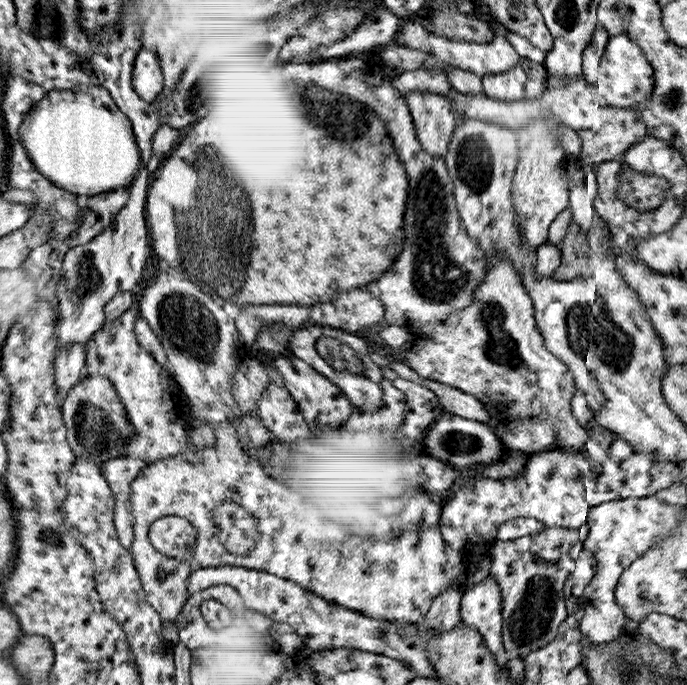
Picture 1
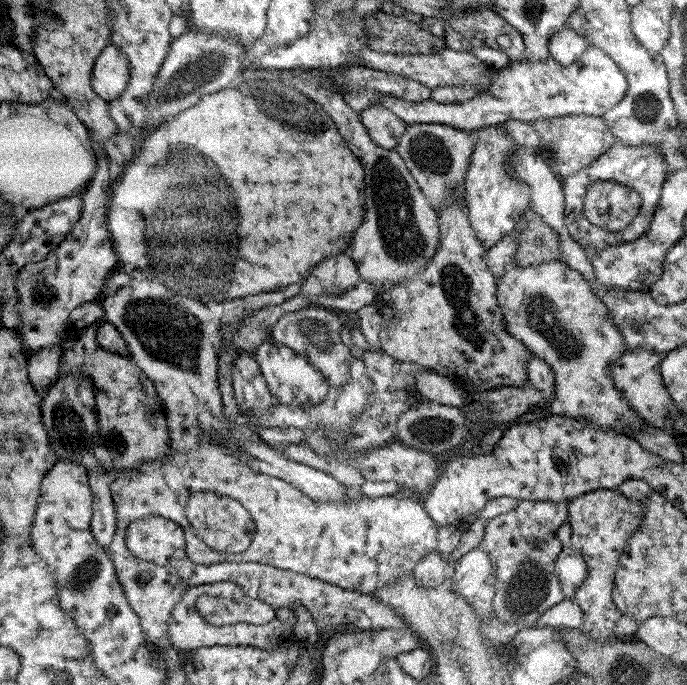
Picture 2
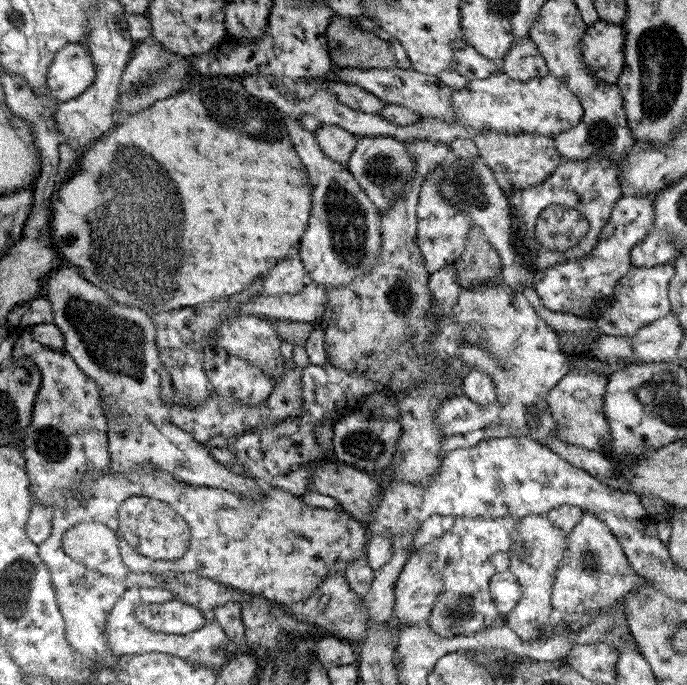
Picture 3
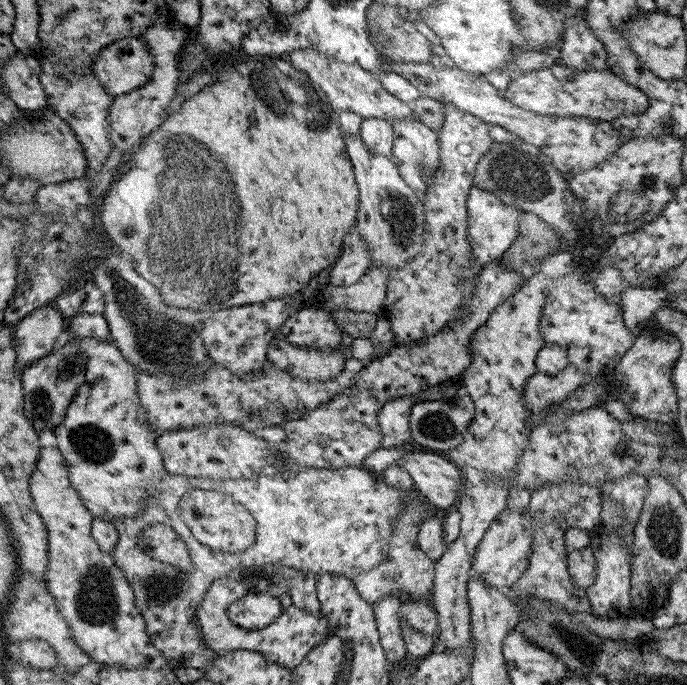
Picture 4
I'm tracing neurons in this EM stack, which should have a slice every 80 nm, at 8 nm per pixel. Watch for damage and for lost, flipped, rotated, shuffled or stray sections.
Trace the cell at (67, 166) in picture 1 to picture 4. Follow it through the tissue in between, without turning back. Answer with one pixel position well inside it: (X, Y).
(42, 148)

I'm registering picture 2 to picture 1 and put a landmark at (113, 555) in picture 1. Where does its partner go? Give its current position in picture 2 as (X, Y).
(82, 561)

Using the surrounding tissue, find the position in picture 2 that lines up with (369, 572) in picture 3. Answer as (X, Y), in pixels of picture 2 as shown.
(440, 555)

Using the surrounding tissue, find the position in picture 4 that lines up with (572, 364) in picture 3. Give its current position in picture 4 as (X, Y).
(637, 335)

